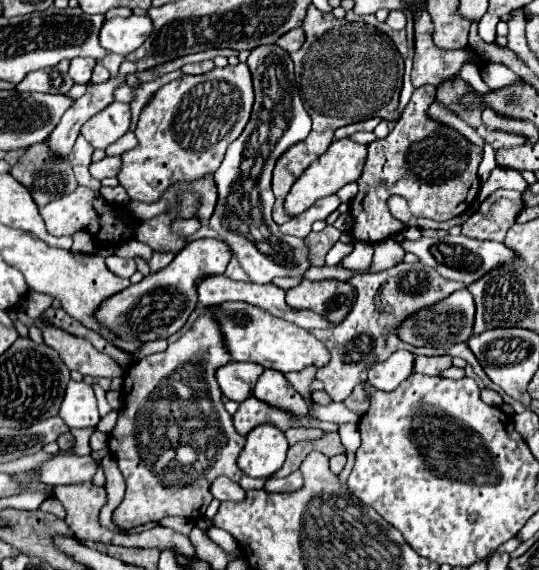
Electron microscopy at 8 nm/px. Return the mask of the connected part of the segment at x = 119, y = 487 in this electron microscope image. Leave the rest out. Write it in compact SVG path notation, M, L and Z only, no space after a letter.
M112 455L104 457L101 464L106 478L105 490L108 500L106 502L106 506L102 508L100 524L102 524L102 526L106 526L106 528L110 528L110 530L120 532L120 530L112 524L112 510L120 504L125 495L125 480L118 468L116 459Z

